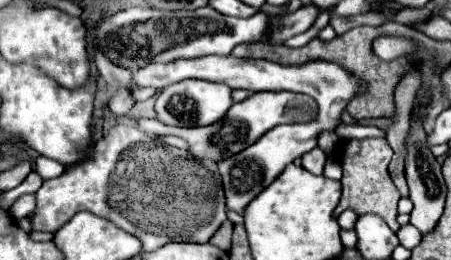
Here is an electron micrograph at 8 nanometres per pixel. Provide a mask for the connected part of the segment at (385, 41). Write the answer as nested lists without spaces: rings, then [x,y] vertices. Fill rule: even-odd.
[[[378,37],[374,43],[376,55],[384,61],[392,61],[400,55],[412,55],[414,53],[414,43],[404,39],[404,37]]]

